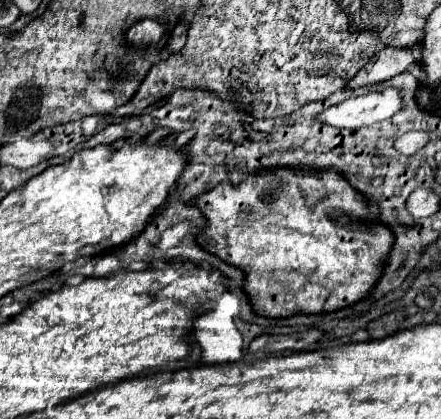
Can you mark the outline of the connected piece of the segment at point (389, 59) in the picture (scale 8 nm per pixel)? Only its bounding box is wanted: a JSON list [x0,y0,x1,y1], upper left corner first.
[347,47,415,89]

